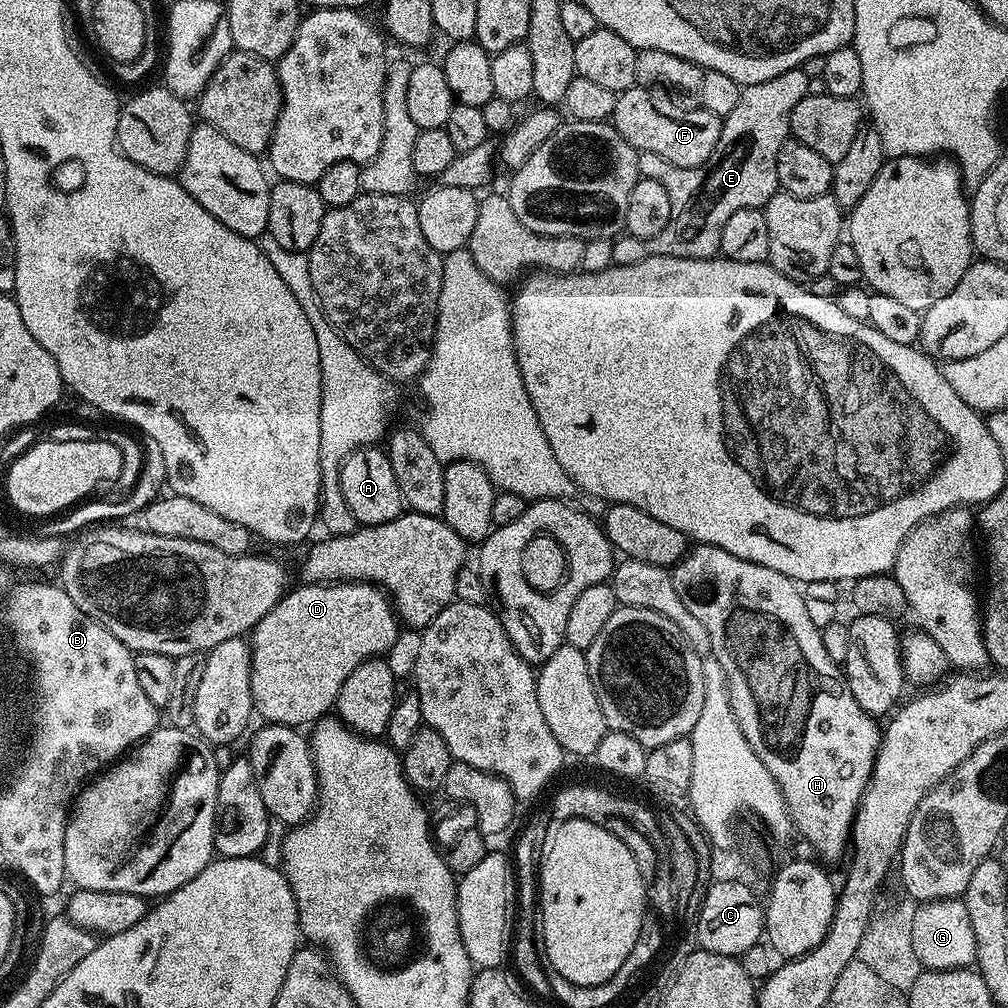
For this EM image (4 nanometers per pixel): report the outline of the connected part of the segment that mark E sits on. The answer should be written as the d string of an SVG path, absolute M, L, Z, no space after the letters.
M801 67L791 68L766 82L741 87L738 106L723 117L720 141L716 149L702 162L702 166L683 168L658 158L658 154L642 152L638 155L641 177L662 182L670 194L670 222L666 230L649 240L616 238L613 264L633 264L655 256L669 256L683 260L711 260L720 251L722 226L734 210L763 209L780 188L778 182L778 150L789 139L790 114L804 96L809 95L808 77Z

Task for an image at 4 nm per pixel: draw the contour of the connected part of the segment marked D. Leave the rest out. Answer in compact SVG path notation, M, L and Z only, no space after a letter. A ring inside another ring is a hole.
M333 582L331 584L305 584L285 591L284 597L250 633L252 665L250 666L250 690L252 706L257 717L269 724L285 724L299 729L300 724L315 725L333 711L342 682L354 674L363 662L383 657L396 644L400 636L401 621L396 609L383 588L367 582Z

